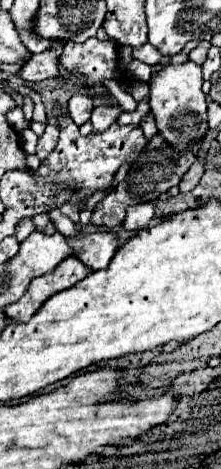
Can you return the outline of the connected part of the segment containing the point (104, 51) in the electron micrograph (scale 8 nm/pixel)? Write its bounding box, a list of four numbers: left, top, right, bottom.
[60,37,118,97]

